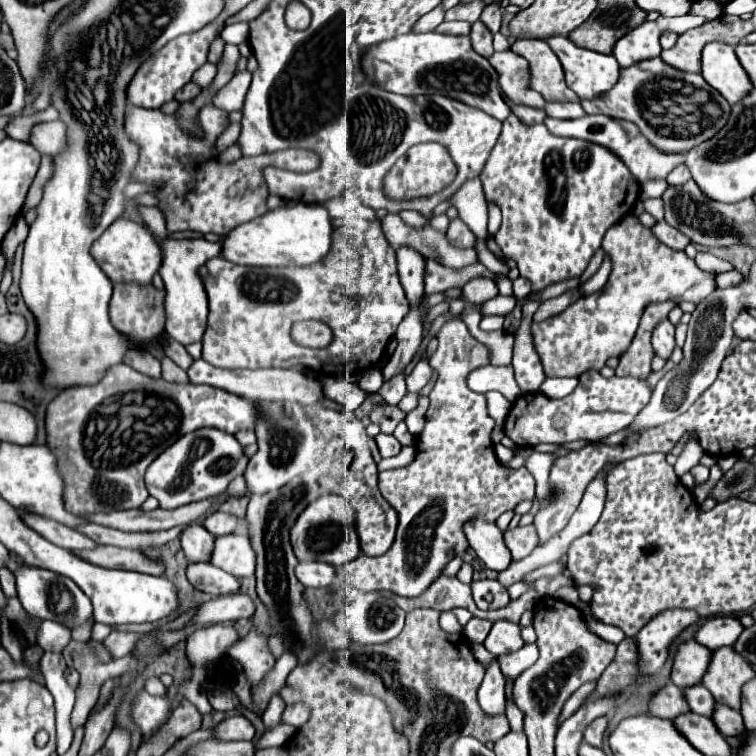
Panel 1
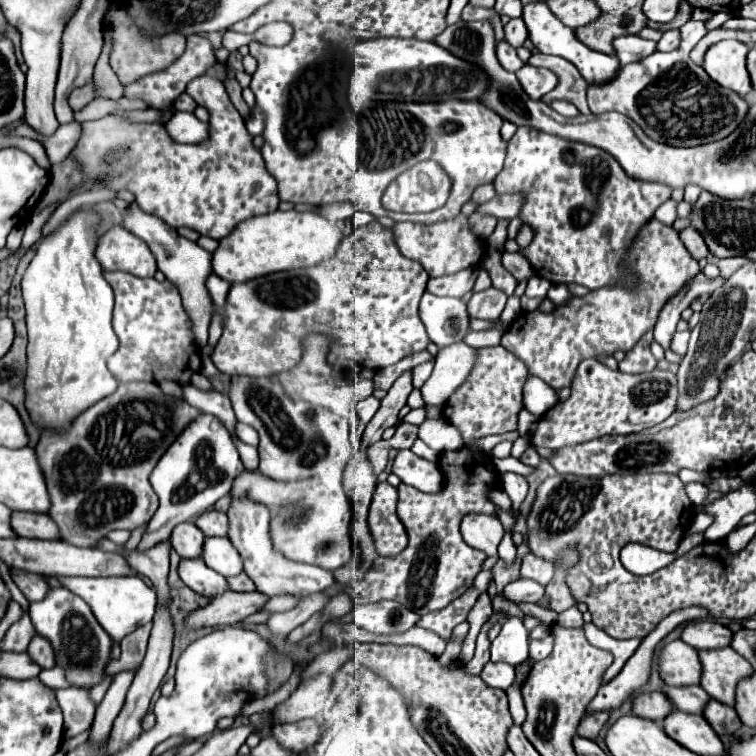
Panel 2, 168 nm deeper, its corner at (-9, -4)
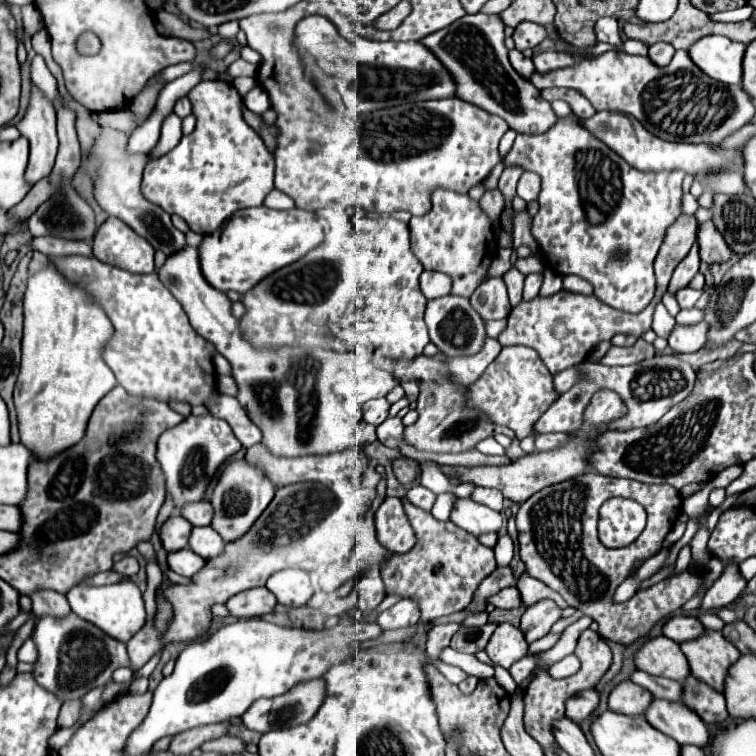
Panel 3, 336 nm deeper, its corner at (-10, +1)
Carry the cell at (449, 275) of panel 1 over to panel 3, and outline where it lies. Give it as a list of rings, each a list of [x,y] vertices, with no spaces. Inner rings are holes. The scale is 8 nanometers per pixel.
[[[424,271],[420,279],[420,289],[428,299],[448,295],[452,289],[452,279],[440,271]]]

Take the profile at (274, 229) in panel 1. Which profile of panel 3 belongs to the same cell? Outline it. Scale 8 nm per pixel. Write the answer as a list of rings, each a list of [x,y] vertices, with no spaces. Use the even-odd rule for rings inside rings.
[[[264,205],[240,209],[240,215],[230,217],[220,231],[204,237],[200,245],[202,273],[206,281],[210,281],[210,285],[220,291],[232,289],[238,293],[246,293],[270,273],[298,261],[310,249],[320,245],[328,229],[330,227],[326,219],[298,207],[290,211],[276,211]]]

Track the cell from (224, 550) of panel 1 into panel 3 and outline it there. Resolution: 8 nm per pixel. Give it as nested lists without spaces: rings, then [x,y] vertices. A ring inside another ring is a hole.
[[[194,527],[188,547],[202,559],[212,559],[224,551],[224,545],[226,541],[212,527]]]

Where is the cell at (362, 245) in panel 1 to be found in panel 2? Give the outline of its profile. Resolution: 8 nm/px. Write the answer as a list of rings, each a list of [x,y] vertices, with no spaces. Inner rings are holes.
[[[377,220],[367,226],[355,226],[355,230],[341,240],[335,256],[325,258],[317,266],[275,272],[265,278],[233,284],[223,308],[225,326],[211,356],[213,364],[229,376],[273,376],[291,370],[301,360],[301,342],[311,332],[323,334],[331,340],[327,352],[327,362],[331,366],[363,366],[367,370],[379,370],[397,364],[409,354],[425,350],[429,344],[425,326],[419,318],[419,300],[425,292],[427,280],[429,274],[425,274],[425,268],[399,252],[391,228],[381,226]]]

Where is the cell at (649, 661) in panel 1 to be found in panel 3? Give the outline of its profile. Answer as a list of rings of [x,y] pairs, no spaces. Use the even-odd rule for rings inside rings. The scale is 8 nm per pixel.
[[[728,563],[716,583],[706,591],[700,603],[700,611],[718,611],[730,605],[746,587],[746,579],[740,575],[738,563]]]

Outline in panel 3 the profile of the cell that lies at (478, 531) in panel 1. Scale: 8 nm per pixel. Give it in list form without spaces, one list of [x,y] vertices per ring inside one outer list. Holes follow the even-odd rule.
[[[458,499],[450,519],[464,531],[480,537],[484,533],[498,533],[502,527],[502,513],[492,511],[486,505],[480,505],[472,499]]]

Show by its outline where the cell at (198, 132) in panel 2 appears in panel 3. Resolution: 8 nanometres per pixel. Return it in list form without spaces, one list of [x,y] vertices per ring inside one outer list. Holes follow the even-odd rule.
[[[168,115],[162,123],[162,135],[160,135],[160,141],[158,145],[152,149],[152,153],[148,155],[148,159],[158,159],[162,155],[166,155],[168,151],[172,151],[182,139],[182,119],[178,115]]]

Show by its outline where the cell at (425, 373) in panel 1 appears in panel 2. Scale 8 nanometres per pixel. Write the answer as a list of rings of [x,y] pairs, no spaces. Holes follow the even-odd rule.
[[[465,342],[441,348],[435,356],[435,368],[429,380],[421,386],[421,396],[425,404],[445,404],[453,390],[465,382],[477,360],[477,348]]]

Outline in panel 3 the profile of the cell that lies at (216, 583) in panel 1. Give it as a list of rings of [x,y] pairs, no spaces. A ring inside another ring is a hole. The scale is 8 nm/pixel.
[[[190,549],[168,553],[168,567],[186,577],[194,577],[194,573],[198,573],[204,565],[206,565],[206,561]]]

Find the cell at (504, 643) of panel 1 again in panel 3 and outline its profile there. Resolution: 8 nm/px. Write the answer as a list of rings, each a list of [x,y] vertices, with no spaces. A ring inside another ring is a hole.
[[[502,623],[492,633],[486,645],[486,653],[494,665],[502,665],[508,669],[512,663],[516,663],[528,653],[528,641],[522,629],[514,627],[512,623]]]

